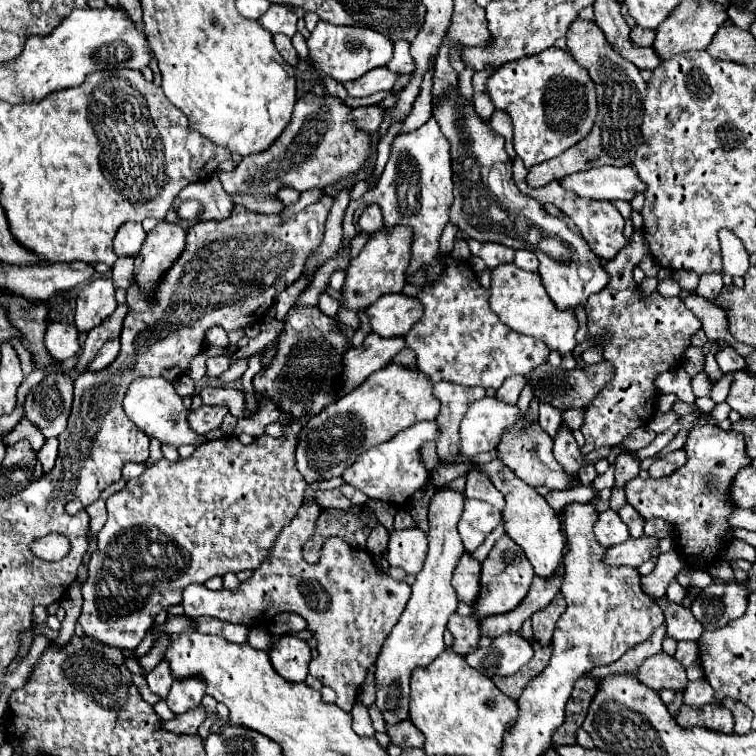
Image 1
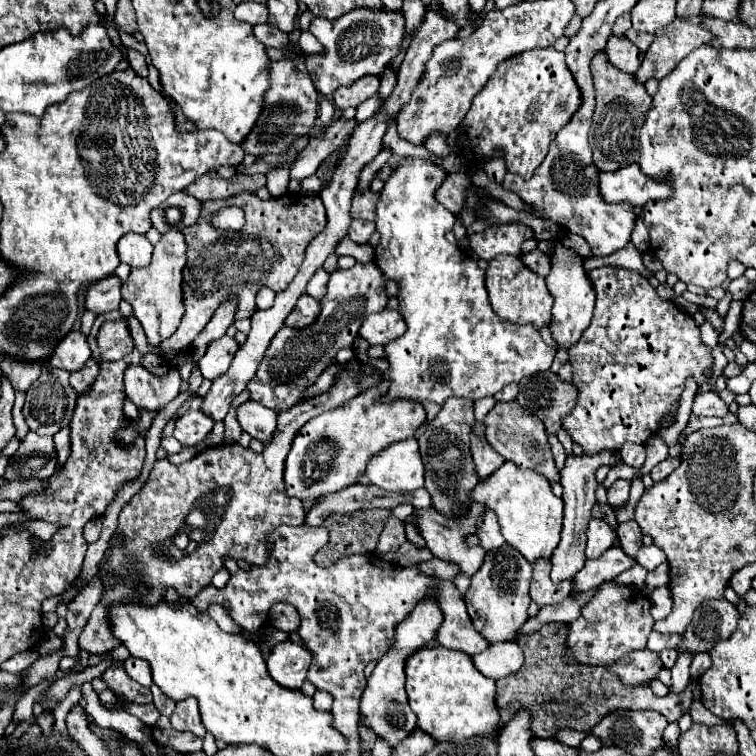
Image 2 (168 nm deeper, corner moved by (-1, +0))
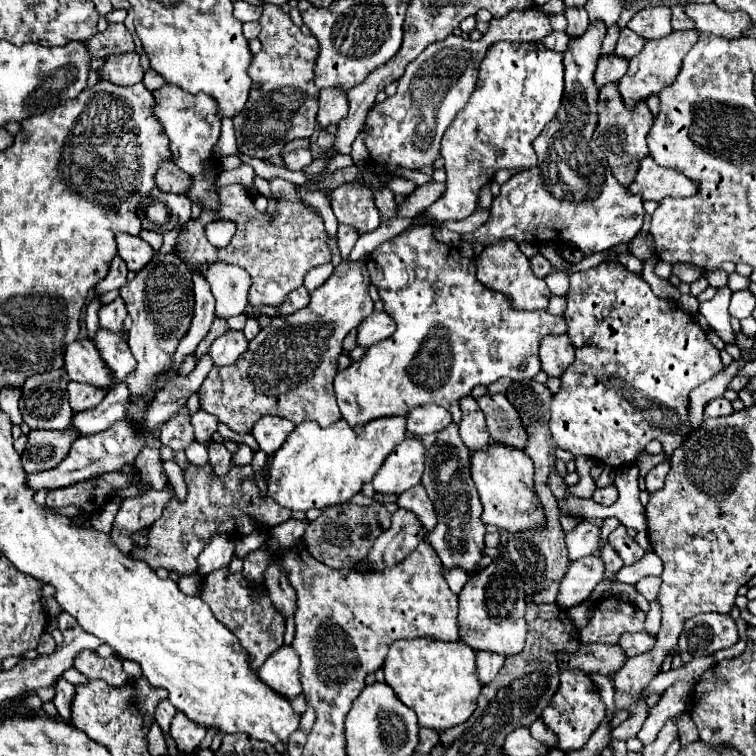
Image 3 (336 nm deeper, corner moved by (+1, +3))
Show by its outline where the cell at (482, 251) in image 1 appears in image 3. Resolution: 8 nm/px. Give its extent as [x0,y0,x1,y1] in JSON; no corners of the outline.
[466,20,644,256]

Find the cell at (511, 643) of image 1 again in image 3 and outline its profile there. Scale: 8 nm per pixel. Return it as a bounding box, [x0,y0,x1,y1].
[476,650,506,684]

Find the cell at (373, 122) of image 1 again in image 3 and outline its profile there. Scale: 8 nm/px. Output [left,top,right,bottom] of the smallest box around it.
[284,148,312,170]

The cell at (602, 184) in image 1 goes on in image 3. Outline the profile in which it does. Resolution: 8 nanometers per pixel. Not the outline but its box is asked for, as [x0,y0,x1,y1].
[626,156,696,202]

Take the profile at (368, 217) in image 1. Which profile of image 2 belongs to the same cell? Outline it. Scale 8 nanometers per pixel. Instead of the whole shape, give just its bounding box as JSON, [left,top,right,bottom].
[348,219,374,243]

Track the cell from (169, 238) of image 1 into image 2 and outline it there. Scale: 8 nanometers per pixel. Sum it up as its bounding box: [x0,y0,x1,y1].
[122,229,186,345]

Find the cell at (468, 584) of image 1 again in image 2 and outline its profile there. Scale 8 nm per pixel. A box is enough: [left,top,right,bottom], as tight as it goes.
[414,503,486,573]

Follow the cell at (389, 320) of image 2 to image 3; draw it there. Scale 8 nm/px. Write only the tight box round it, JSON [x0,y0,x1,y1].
[358,312,396,346]

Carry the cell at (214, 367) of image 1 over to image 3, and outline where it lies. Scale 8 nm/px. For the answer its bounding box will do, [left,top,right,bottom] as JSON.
[208,330,248,366]

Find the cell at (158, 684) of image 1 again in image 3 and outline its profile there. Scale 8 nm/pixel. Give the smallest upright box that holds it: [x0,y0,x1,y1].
[154,700,176,732]

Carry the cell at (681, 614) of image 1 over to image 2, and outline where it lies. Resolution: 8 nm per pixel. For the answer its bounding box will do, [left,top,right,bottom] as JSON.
[646,631,682,653]

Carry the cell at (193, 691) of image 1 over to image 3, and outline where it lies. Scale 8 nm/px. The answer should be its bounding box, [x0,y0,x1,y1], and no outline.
[170,712,206,752]

